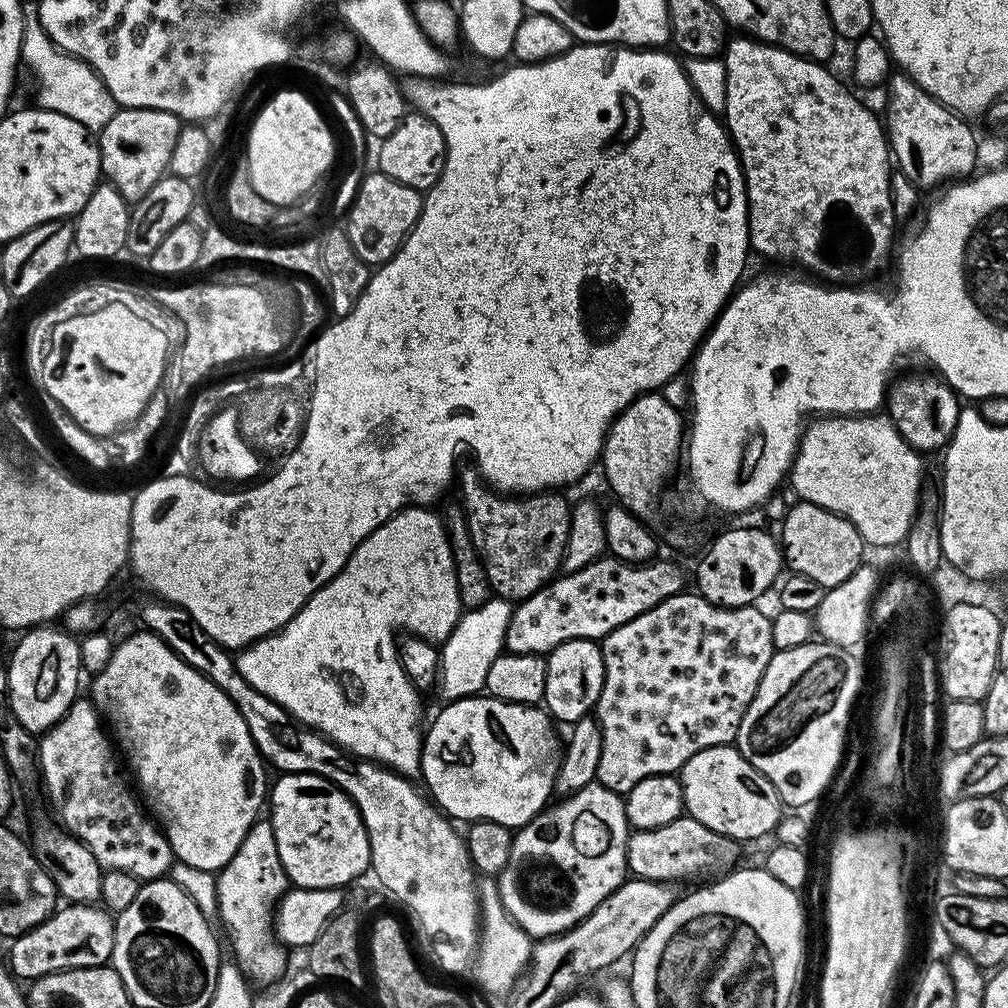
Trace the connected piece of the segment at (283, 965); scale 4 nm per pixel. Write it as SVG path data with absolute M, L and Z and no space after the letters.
M260 818L246 834L242 846L216 876L216 910L219 923L228 927L234 963L253 985L267 986L281 980L289 971L289 949L276 939L274 917L278 901L289 891L290 881L284 872L274 842L271 819Z

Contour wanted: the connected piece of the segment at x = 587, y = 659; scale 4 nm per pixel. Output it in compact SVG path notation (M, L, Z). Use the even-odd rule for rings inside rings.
M567 640L546 656L546 690L543 707L553 721L571 726L589 715L600 700L604 685L604 659L595 640Z

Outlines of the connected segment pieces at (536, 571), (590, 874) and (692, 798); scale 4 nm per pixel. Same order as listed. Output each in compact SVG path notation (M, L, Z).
M476 474L461 478L460 492L468 511L466 529L484 564L491 591L499 599L519 602L551 584L564 563L572 525L573 505L560 496L564 494L549 490L509 498L493 490Z
M598 782L587 784L573 796L549 803L529 824L515 829L510 858L494 880L504 911L533 938L559 936L575 924L582 923L611 892L624 883L628 872L626 850L629 835L630 825L621 793L612 792Z
M734 746L707 748L694 754L694 758L680 769L678 779L684 790L687 815L732 840L747 842L767 832L768 835L775 833L782 819L778 790L774 790L772 783Z

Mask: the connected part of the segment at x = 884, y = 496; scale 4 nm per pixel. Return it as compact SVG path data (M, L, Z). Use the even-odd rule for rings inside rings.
M832 414L827 418L816 418L816 420L807 425L803 429L800 447L796 450L796 459L792 462L792 470L790 473L790 484L792 480L792 488L797 492L801 501L813 504L814 506L822 506L826 510L830 510L834 514L844 516L858 530L858 534L863 538L865 545L876 548L888 548L891 544L903 545L908 539L908 532L912 528L912 522L916 518L916 513L920 507L920 493L924 480L924 460L925 457L916 449L911 448L907 442L900 436L900 432L896 429L896 425L891 419L885 418L880 414L853 414L844 416L841 414Z

